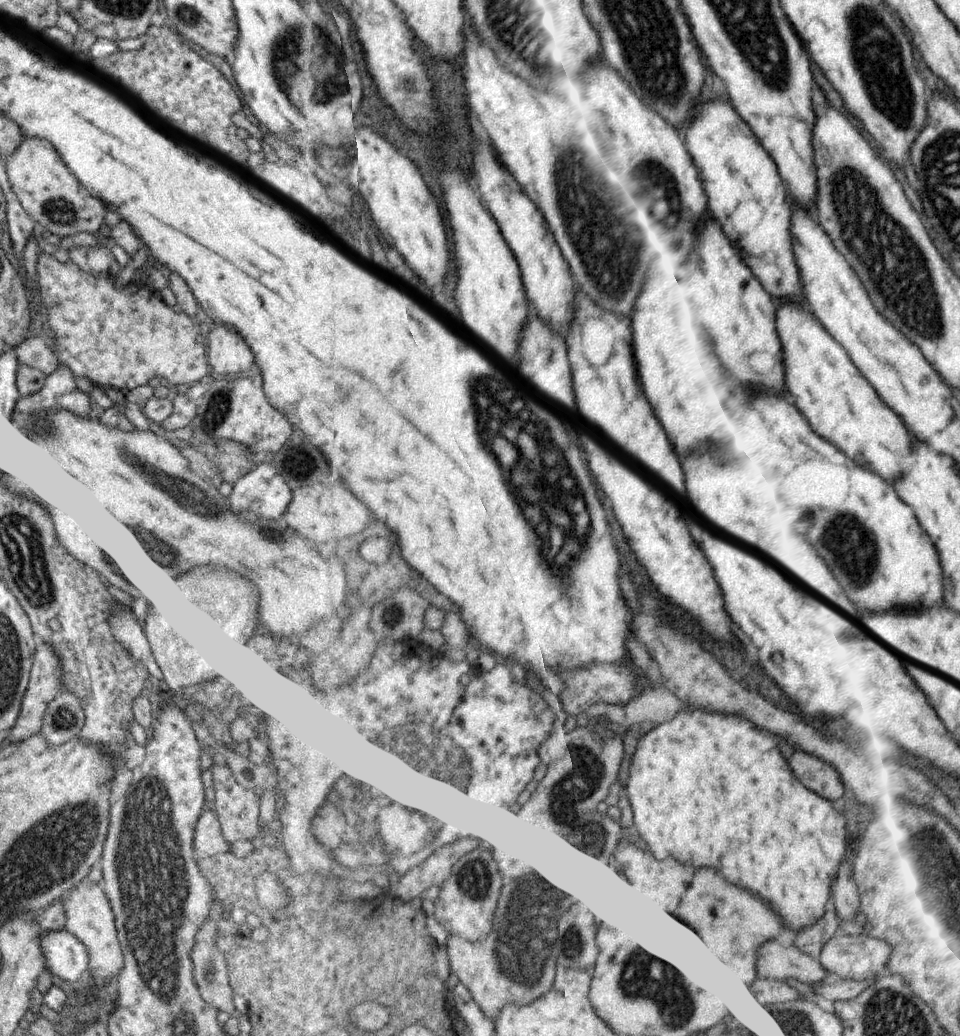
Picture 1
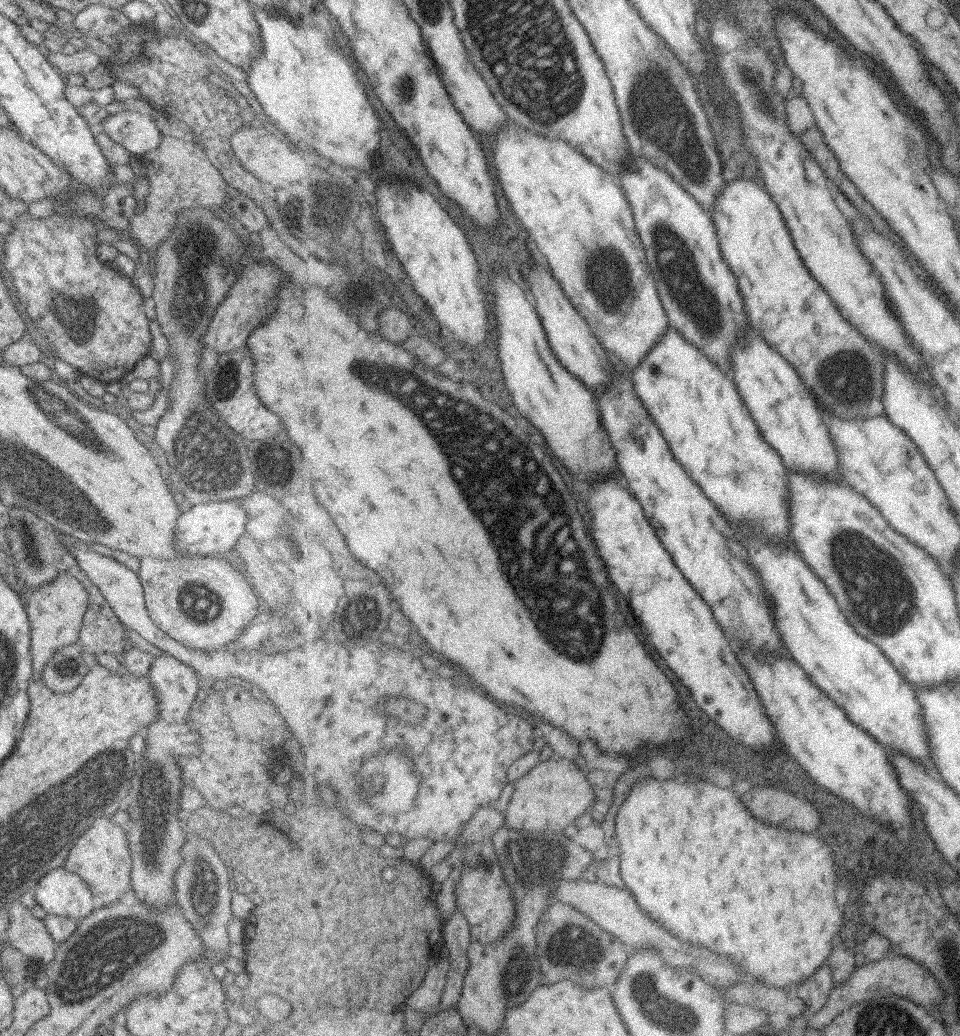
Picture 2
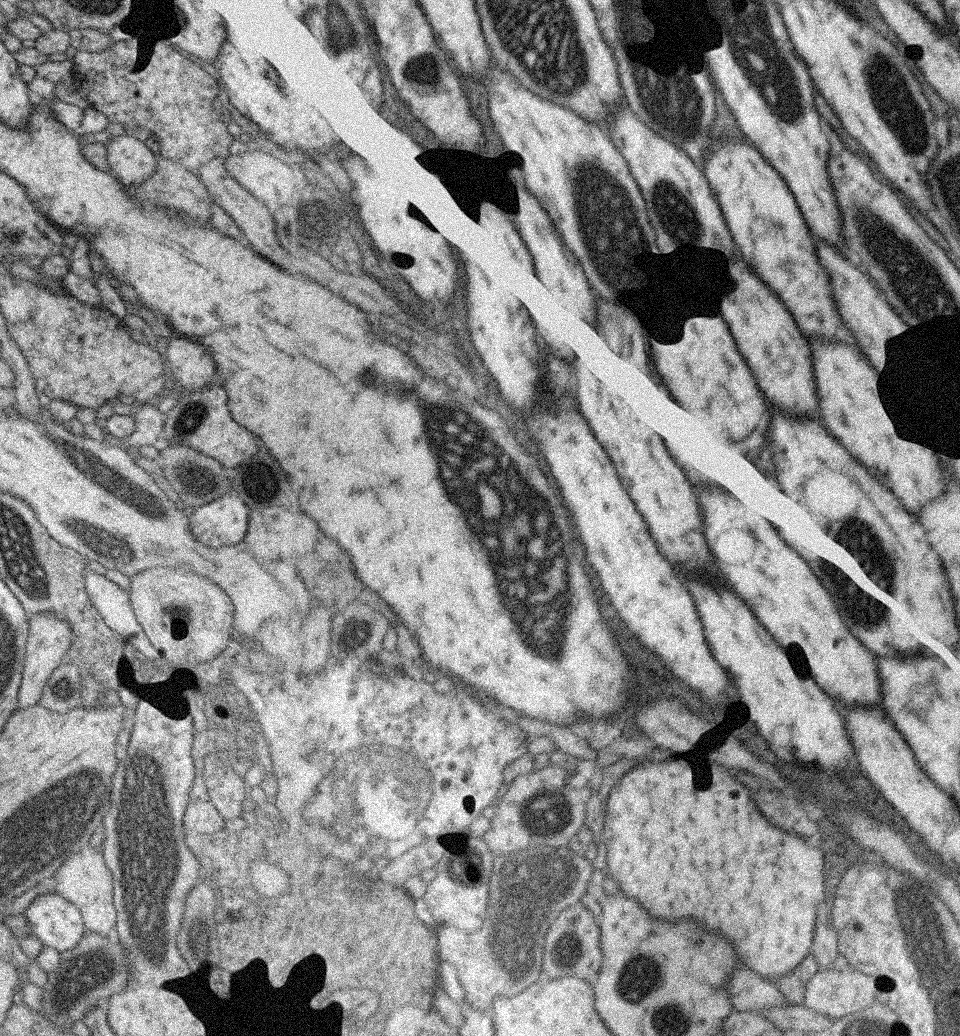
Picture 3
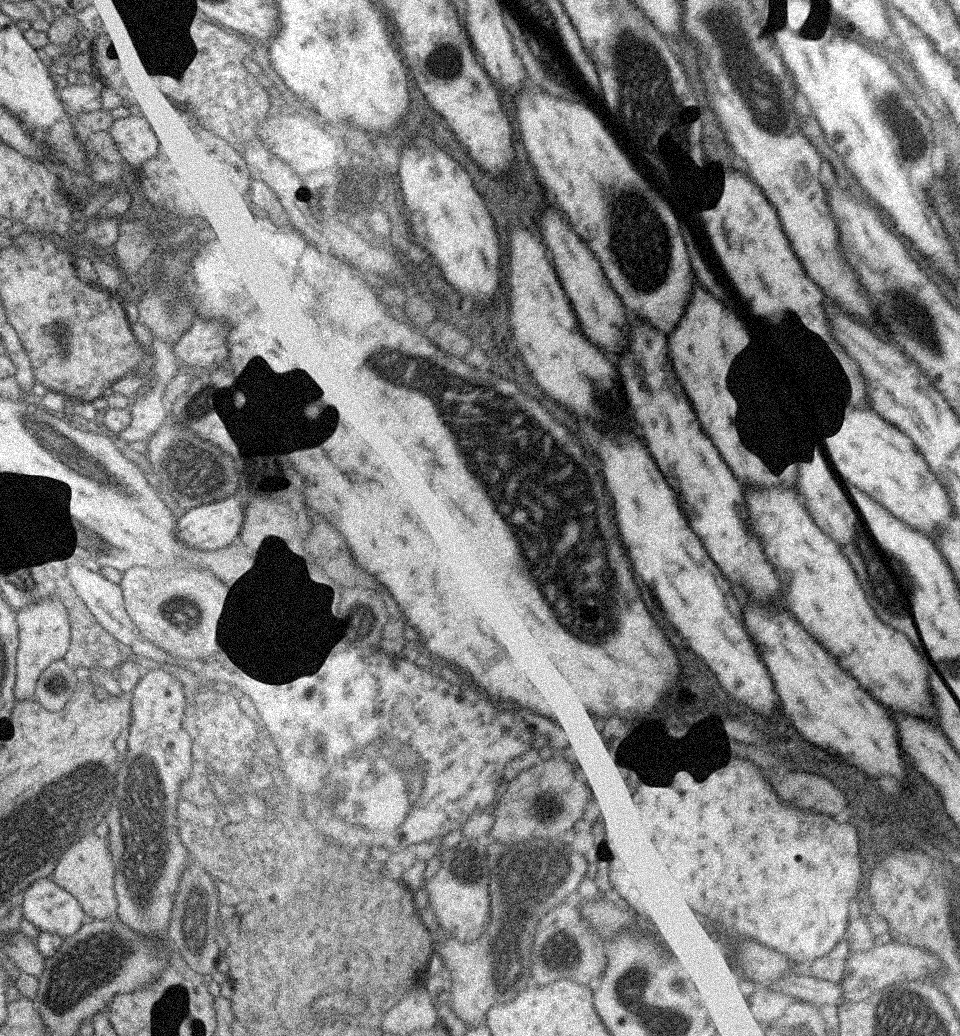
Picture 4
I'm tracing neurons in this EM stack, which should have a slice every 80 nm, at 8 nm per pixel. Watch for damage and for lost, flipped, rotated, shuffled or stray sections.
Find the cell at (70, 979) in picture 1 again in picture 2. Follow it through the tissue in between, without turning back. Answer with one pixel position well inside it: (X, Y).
(62, 893)

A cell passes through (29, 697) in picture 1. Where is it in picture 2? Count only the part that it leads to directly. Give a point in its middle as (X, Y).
(55, 612)

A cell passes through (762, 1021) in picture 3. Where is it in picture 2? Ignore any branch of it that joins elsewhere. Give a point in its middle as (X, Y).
(741, 1019)

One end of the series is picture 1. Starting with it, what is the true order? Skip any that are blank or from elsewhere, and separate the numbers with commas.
1, 3, 4, 2

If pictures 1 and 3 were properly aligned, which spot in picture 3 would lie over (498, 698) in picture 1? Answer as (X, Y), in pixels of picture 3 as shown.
(463, 715)

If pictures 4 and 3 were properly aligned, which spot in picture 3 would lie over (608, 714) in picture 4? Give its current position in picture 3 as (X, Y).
(579, 738)

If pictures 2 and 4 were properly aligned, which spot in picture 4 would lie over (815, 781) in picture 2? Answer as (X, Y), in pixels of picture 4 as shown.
(837, 767)

